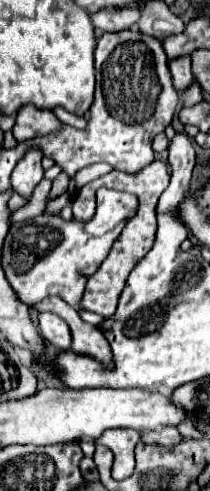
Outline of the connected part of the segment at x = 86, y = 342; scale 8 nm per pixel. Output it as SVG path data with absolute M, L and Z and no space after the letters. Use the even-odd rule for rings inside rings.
M47 297L45 301L37 303L37 305L29 305L31 309L37 311L53 311L57 313L71 329L71 337L73 337L73 345L71 349L75 353L81 355L91 355L97 361L109 365L111 363L111 353L109 353L109 345L105 341L105 337L99 333L99 329L95 325L85 323L77 311L69 305L65 305L65 301L61 297Z

